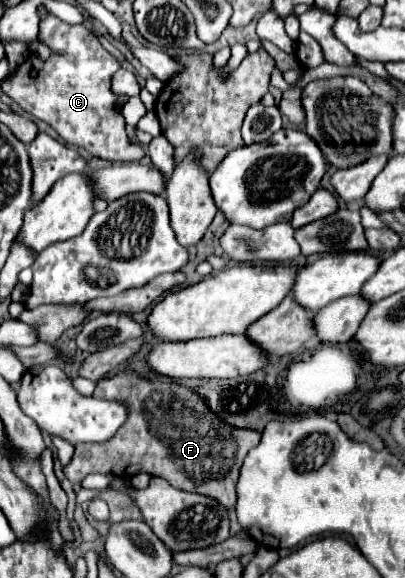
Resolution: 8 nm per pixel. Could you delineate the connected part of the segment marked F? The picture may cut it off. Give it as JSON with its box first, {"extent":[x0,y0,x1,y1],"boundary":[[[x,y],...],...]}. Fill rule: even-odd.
{"extent":[64,338,260,510],"boundary":[[[142,338],[128,340],[126,346],[98,350],[82,362],[78,374],[92,382],[100,380],[94,396],[104,400],[122,400],[122,404],[128,408],[128,418],[126,424],[122,424],[122,428],[118,428],[118,432],[106,440],[106,444],[76,444],[70,464],[64,466],[66,478],[72,484],[78,484],[84,476],[94,472],[126,478],[146,472],[150,476],[164,478],[178,490],[210,496],[218,500],[226,510],[232,510],[236,506],[234,486],[238,482],[238,472],[248,450],[260,442],[260,432],[238,430],[218,422],[206,410],[198,394],[168,382],[162,376],[146,380],[134,376],[132,372],[120,372],[112,378],[104,378],[118,364],[136,354],[140,344]]]}

